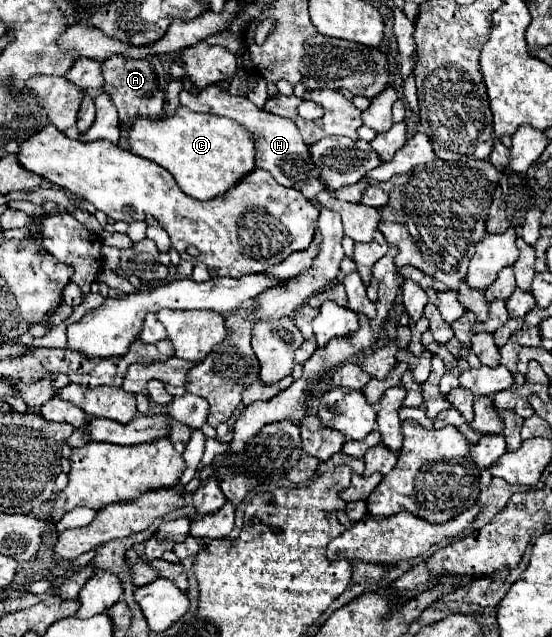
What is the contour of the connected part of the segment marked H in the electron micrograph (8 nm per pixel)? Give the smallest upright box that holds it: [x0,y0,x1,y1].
[179,84,327,206]

